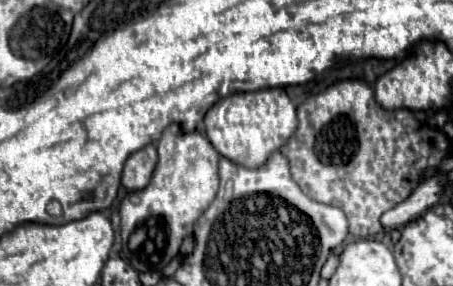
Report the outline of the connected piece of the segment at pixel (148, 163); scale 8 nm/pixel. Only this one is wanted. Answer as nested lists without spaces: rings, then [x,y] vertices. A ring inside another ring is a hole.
[[[153,144],[133,152],[125,166],[123,166],[123,176],[121,176],[121,184],[127,190],[139,190],[145,188],[151,180],[151,172],[157,164],[157,150]]]

